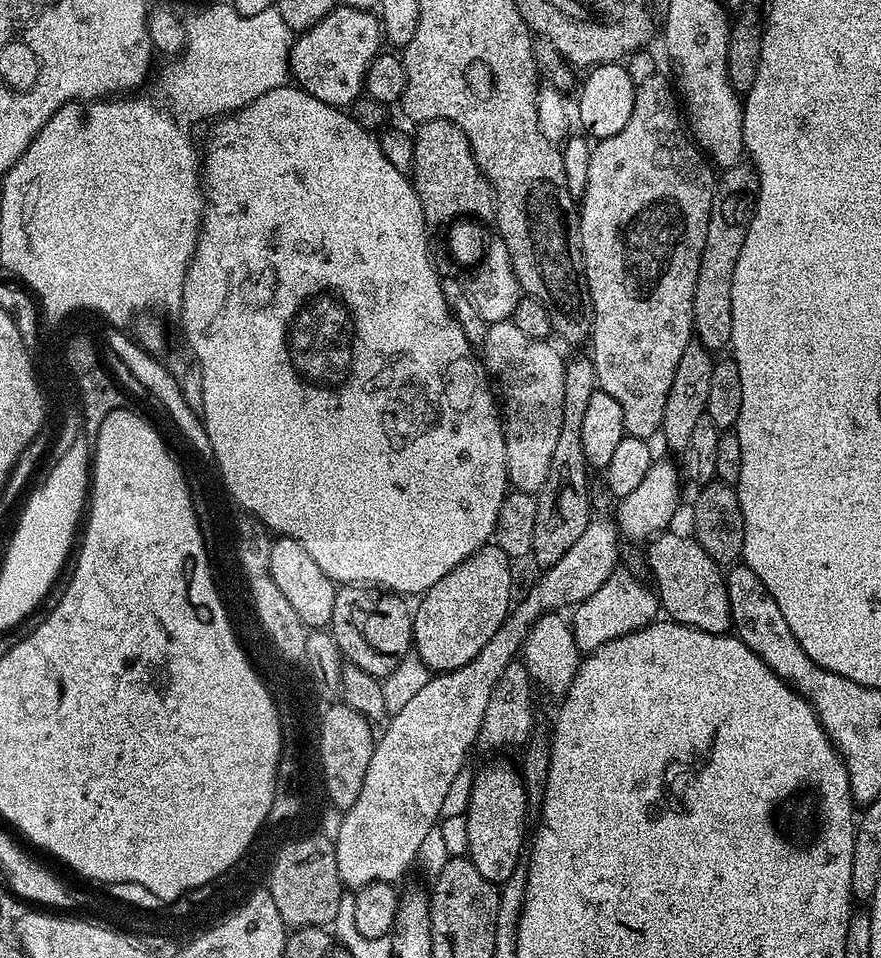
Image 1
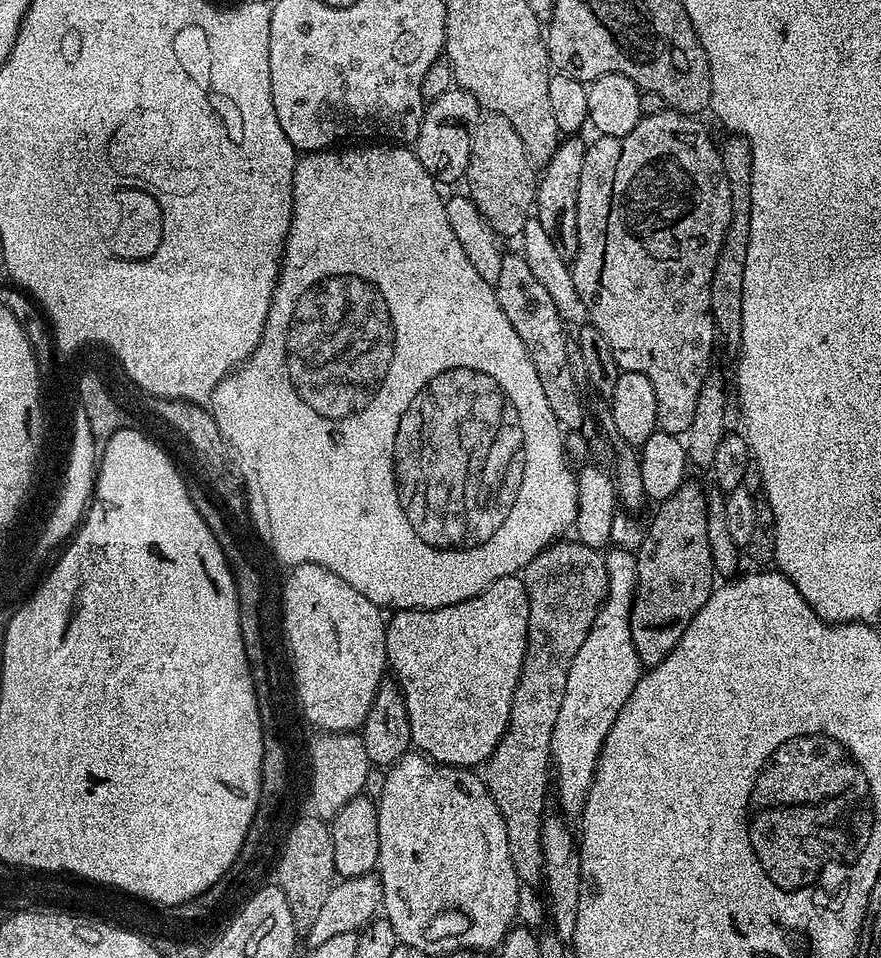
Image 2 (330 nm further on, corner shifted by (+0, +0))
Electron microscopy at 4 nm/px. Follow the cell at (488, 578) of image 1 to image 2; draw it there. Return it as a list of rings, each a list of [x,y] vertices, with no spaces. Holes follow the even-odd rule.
[[[519,575],[498,578],[474,598],[441,608],[401,608],[386,620],[388,668],[404,696],[410,734],[417,752],[455,768],[483,765],[494,754],[510,722],[510,710],[528,641],[530,602]]]

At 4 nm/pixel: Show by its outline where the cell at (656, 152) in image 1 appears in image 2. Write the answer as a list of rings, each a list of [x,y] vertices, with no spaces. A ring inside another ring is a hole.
[[[671,110],[649,116],[641,115],[638,126],[625,136],[595,137],[593,144],[587,145],[586,162],[582,162],[582,178],[578,186],[578,254],[571,261],[570,267],[574,286],[578,286],[578,294],[582,294],[582,302],[586,302],[588,320],[591,327],[597,328],[610,342],[610,350],[614,354],[614,362],[618,362],[621,372],[637,372],[646,374],[654,386],[654,398],[658,402],[657,429],[671,436],[683,437],[687,433],[690,422],[694,422],[694,406],[698,402],[698,390],[702,390],[704,379],[710,374],[708,368],[712,364],[712,343],[717,343],[716,323],[712,321],[710,306],[710,282],[714,278],[714,266],[718,262],[718,254],[722,250],[722,242],[726,238],[726,230],[732,217],[730,202],[730,182],[726,182],[726,174],[722,170],[722,158],[717,141],[712,141],[710,133],[704,129],[703,119],[686,112]]]

